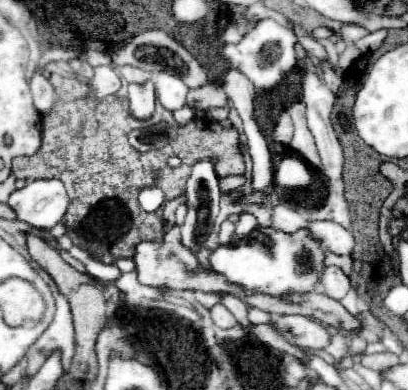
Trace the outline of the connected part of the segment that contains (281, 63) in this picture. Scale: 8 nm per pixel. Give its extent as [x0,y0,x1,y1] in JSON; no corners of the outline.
[221,19,297,91]

